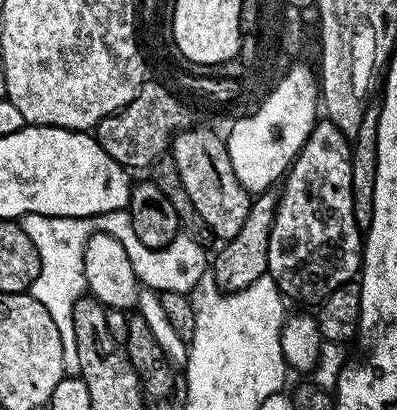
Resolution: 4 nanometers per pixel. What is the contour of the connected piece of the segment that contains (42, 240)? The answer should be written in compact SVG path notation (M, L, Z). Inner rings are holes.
M129 210L113 211L103 215L94 215L91 219L52 217L51 215L23 215L20 222L24 233L28 233L32 245L36 245L36 253L40 257L40 273L33 285L29 287L29 294L33 295L36 301L40 301L40 305L44 305L44 309L48 309L48 314L52 316L52 321L56 321L56 329L60 329L60 345L64 345L64 369L66 370L66 375L78 377L80 376L80 357L76 354L76 329L72 325L72 309L76 305L76 301L81 299L87 290L86 274L84 273L86 242L94 236L95 231L110 233L118 229L114 227L129 228L130 212Z

